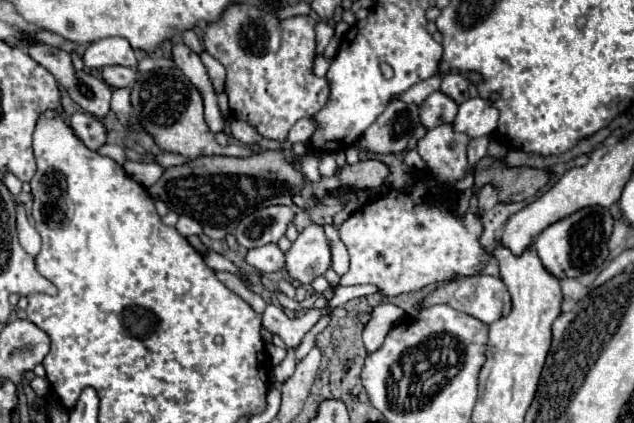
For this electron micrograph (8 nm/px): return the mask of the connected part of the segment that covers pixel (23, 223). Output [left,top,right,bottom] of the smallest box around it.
[17,205,41,257]

